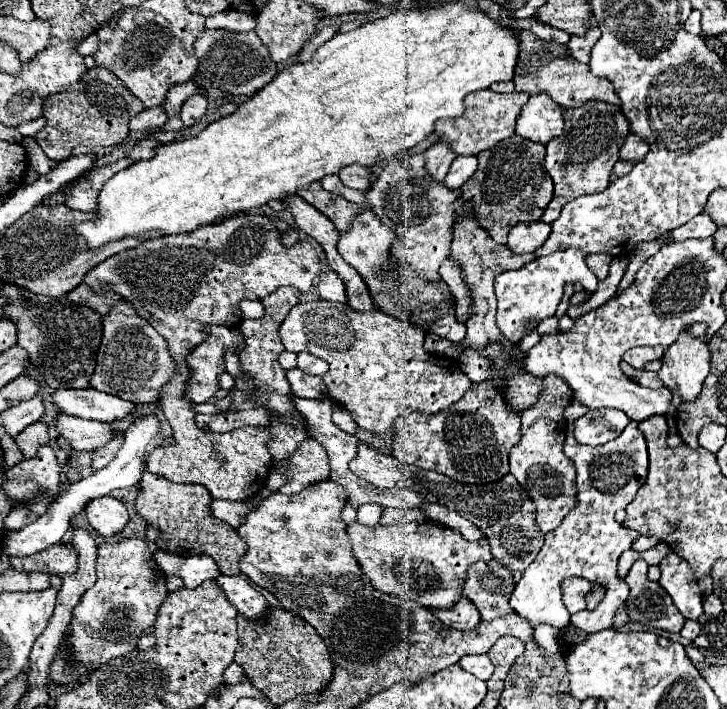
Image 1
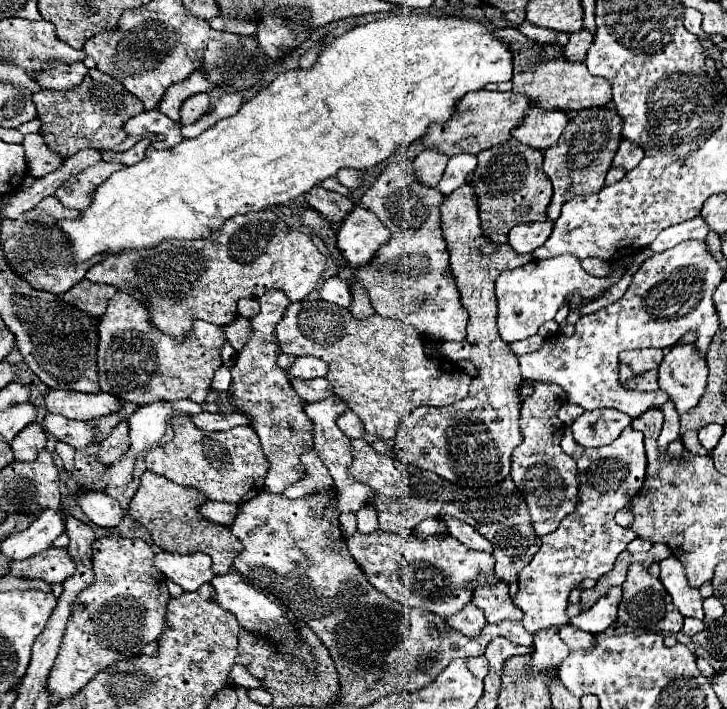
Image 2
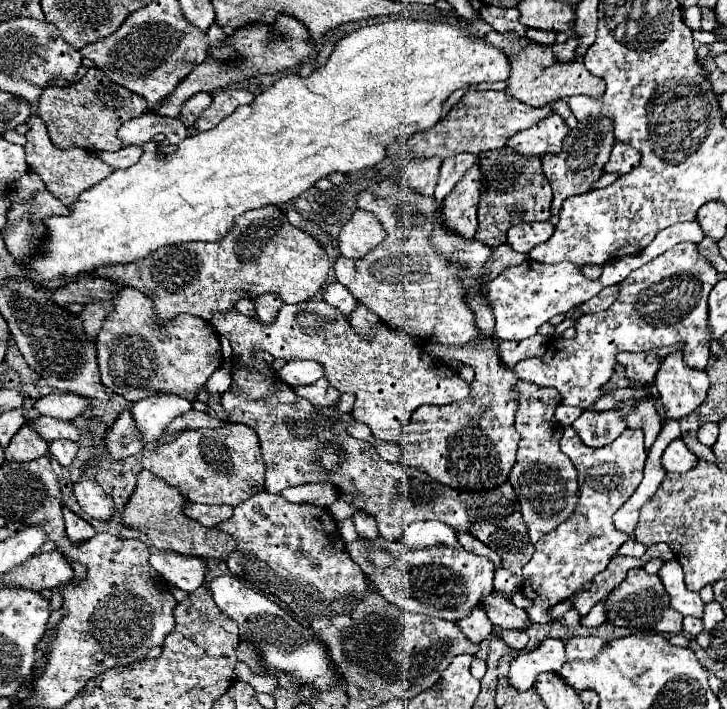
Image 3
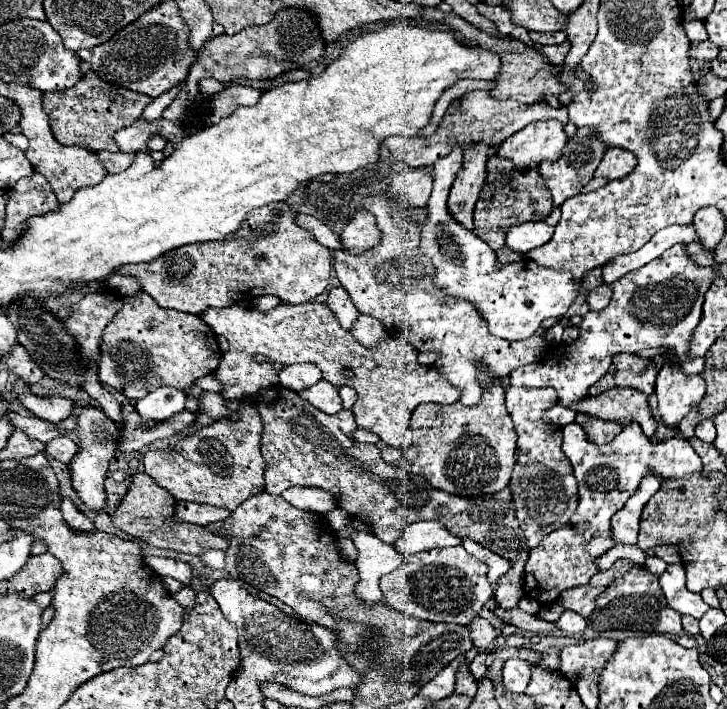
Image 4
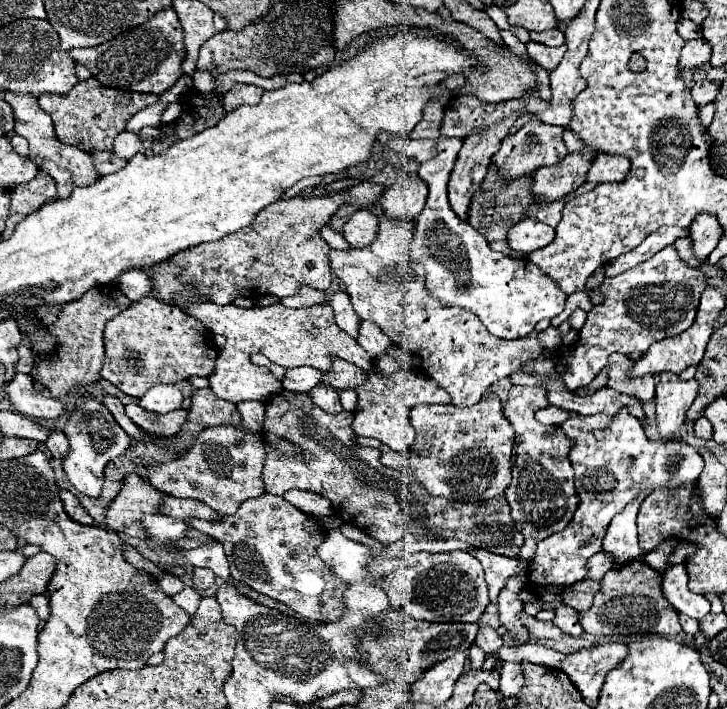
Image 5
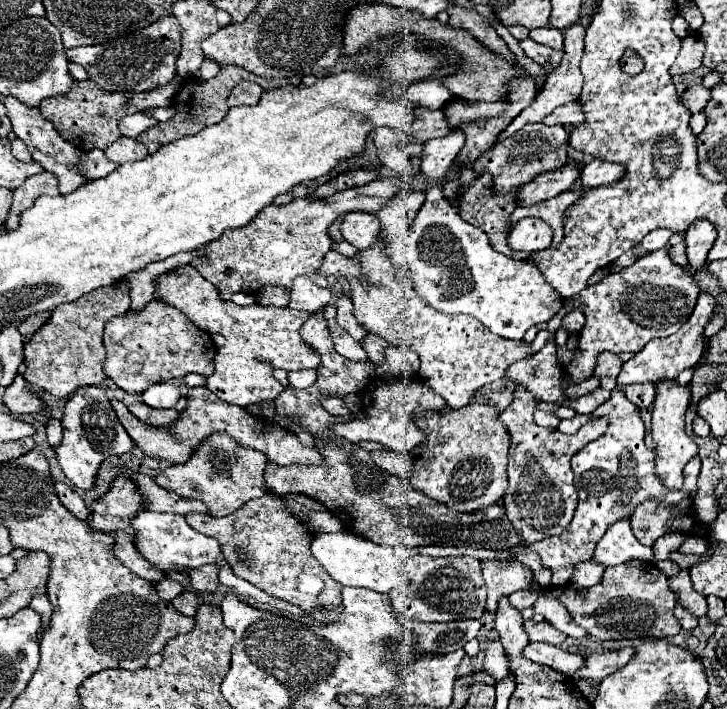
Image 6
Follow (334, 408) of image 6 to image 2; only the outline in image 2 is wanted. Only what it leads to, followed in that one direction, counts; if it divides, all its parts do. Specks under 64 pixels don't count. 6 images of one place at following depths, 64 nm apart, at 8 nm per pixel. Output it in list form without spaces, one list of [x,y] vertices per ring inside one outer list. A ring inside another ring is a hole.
[[[316,378],[316,380],[290,380],[292,388],[298,392],[298,396],[304,402],[318,402],[318,400],[326,400],[330,398],[332,386],[326,378]]]

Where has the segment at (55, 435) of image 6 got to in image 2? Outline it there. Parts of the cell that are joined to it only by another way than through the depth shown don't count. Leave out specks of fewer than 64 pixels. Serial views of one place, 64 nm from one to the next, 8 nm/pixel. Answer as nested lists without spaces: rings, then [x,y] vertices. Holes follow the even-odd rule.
[[[58,442],[58,444],[56,444],[56,454],[60,456],[60,460],[64,462],[64,468],[66,468],[68,472],[74,470],[74,452],[76,452],[76,450],[72,450],[72,446],[68,446],[68,444],[64,444],[64,442]]]

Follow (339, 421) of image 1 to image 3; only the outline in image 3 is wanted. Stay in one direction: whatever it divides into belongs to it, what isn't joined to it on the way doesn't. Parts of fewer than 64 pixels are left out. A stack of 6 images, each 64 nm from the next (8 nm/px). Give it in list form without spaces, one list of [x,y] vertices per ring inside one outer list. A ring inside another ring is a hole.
[[[354,420],[348,428],[346,428],[346,432],[350,434],[350,436],[354,436],[354,438],[358,438],[358,440],[370,440],[372,438],[372,434],[370,434],[370,430],[362,424],[362,422],[358,422],[358,420]]]

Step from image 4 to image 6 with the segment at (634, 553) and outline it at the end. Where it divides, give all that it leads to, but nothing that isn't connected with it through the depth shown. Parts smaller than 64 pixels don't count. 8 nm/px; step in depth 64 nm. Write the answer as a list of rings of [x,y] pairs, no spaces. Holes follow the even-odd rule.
[[[588,560],[588,562],[582,562],[576,566],[576,572],[574,572],[574,578],[572,578],[572,588],[580,590],[580,588],[590,588],[594,584],[598,584],[602,580],[602,574],[604,574],[604,566],[594,562],[594,560]]]

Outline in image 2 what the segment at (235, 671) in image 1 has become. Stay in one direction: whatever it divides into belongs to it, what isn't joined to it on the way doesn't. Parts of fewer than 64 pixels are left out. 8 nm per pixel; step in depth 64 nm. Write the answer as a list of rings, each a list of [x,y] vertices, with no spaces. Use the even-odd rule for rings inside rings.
[[[240,664],[232,666],[232,670],[228,674],[228,680],[230,680],[230,684],[244,686],[244,688],[260,688],[260,684],[262,684],[258,678],[252,678],[250,672],[244,666],[240,666]]]

